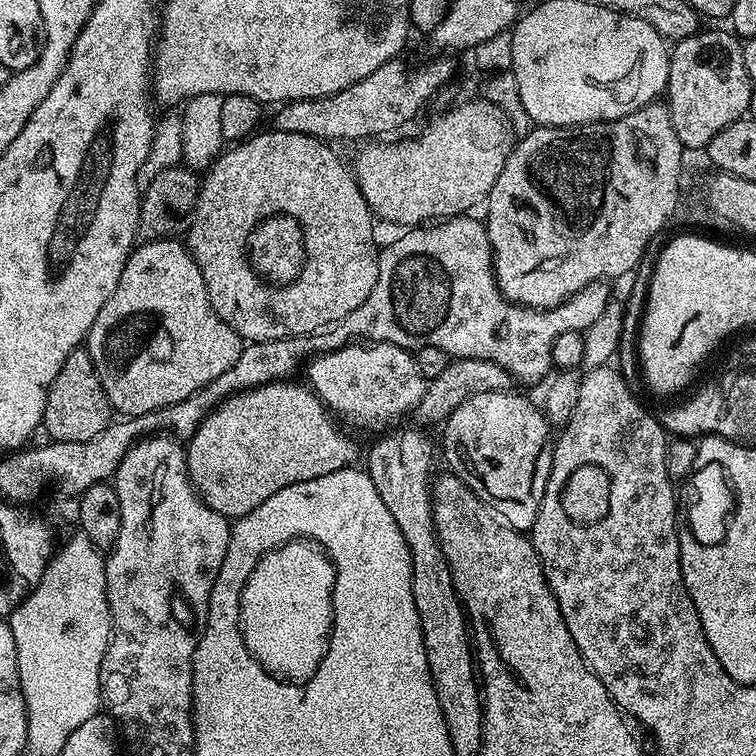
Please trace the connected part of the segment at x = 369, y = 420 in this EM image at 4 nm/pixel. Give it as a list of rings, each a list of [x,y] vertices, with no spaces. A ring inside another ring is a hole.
[[[349,342],[332,352],[311,357],[307,368],[307,387],[337,417],[345,416],[362,428],[380,428],[407,412],[409,415],[424,397],[426,381],[418,370],[415,355],[409,349],[393,344]]]

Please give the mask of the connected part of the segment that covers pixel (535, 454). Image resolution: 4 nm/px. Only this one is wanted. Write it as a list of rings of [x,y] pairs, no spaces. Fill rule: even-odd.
[[[515,391],[491,392],[490,394],[474,394],[474,398],[466,398],[458,410],[449,414],[444,431],[444,456],[448,459],[451,475],[463,477],[464,455],[472,464],[472,476],[476,481],[471,481],[470,487],[477,496],[483,498],[488,507],[509,528],[518,532],[527,533],[536,521],[540,503],[546,490],[548,475],[552,469],[552,449],[548,431],[550,425],[541,409],[536,408],[524,396],[515,396]]]

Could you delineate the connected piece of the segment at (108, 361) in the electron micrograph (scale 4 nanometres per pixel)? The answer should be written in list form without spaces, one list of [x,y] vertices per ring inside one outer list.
[[[176,238],[149,240],[133,247],[114,294],[110,294],[102,310],[98,310],[98,318],[94,318],[94,326],[86,337],[98,382],[102,382],[102,390],[106,390],[113,413],[124,418],[182,402],[238,362],[242,337],[218,318],[214,306],[210,306],[198,262],[194,262],[191,252],[178,241]]]

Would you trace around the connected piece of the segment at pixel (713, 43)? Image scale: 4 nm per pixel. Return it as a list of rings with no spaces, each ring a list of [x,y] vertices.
[[[697,31],[694,36],[675,41],[671,45],[668,58],[668,87],[666,103],[670,110],[670,118],[674,122],[674,134],[678,134],[680,143],[685,149],[707,149],[708,143],[718,134],[718,130],[726,130],[730,122],[745,119],[750,106],[750,94],[754,90],[754,82],[746,74],[743,43],[731,31],[704,32]]]

